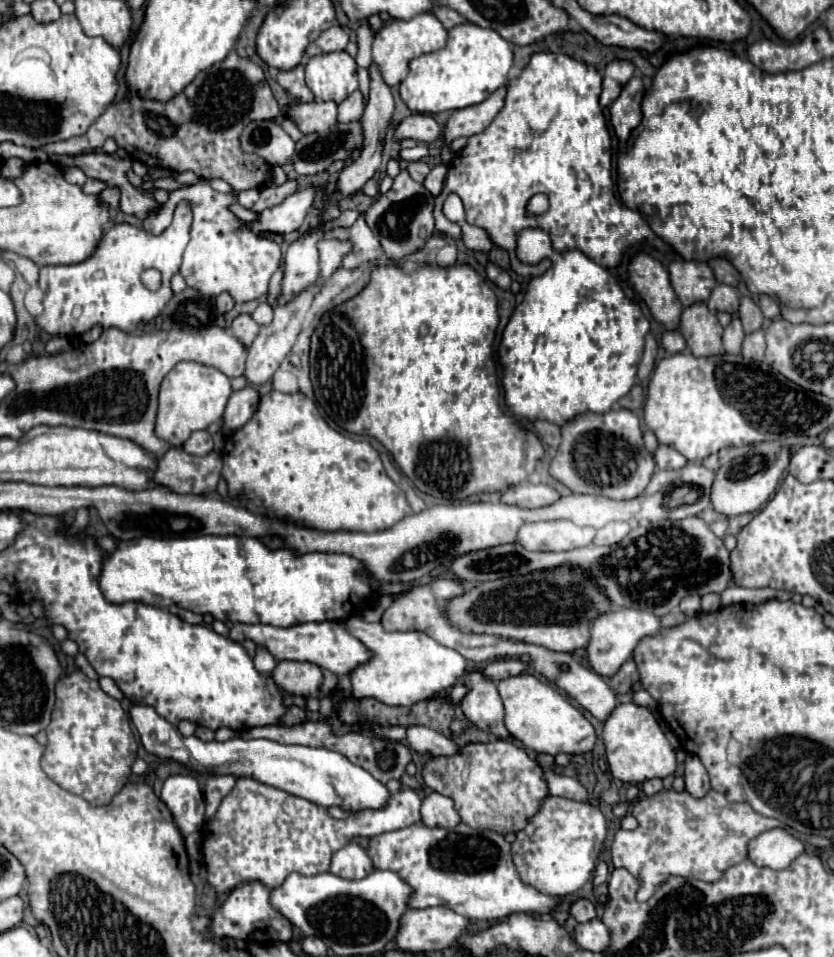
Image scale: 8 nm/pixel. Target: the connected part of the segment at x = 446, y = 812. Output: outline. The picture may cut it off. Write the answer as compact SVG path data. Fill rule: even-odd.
M430 793L422 801L422 823L428 827L446 827L452 829L460 823L458 809L454 801L440 793Z

